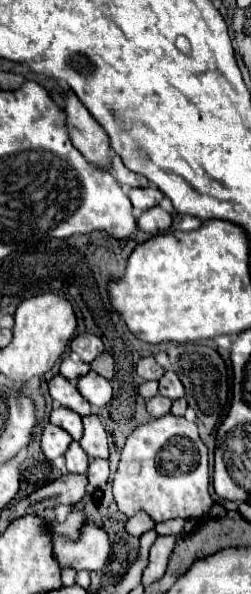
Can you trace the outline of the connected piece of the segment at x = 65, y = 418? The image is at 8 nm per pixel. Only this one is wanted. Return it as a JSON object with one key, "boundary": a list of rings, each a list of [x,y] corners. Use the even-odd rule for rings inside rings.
{"boundary":[[[56,406],[50,414],[50,422],[64,428],[74,440],[80,440],[82,438],[82,418],[80,414],[72,412],[70,408],[64,408],[64,406]]]}

